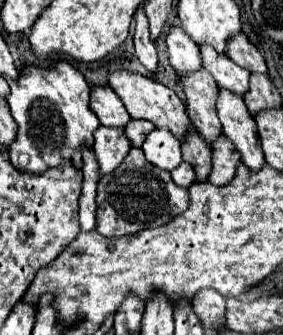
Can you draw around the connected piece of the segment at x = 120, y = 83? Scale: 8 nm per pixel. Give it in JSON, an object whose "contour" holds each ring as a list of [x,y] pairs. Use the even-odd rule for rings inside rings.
{"contour":[[[115,71],[109,79],[109,85],[113,87],[113,91],[123,101],[123,105],[129,111],[131,119],[147,119],[155,127],[165,127],[177,139],[185,141],[185,135],[189,133],[189,127],[191,127],[191,119],[189,119],[185,103],[177,97],[177,93],[173,89],[169,89],[169,87],[149,79],[149,77],[143,77],[139,73],[129,73],[129,71]]]}

